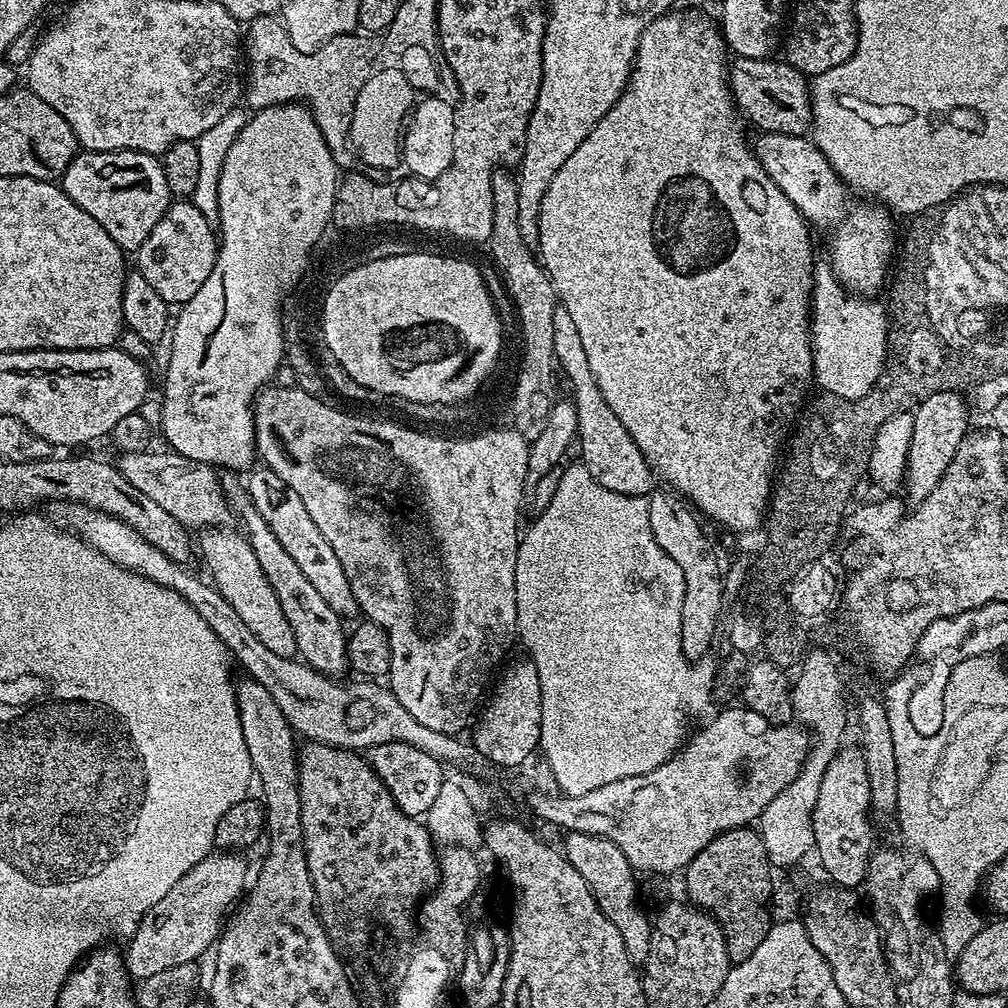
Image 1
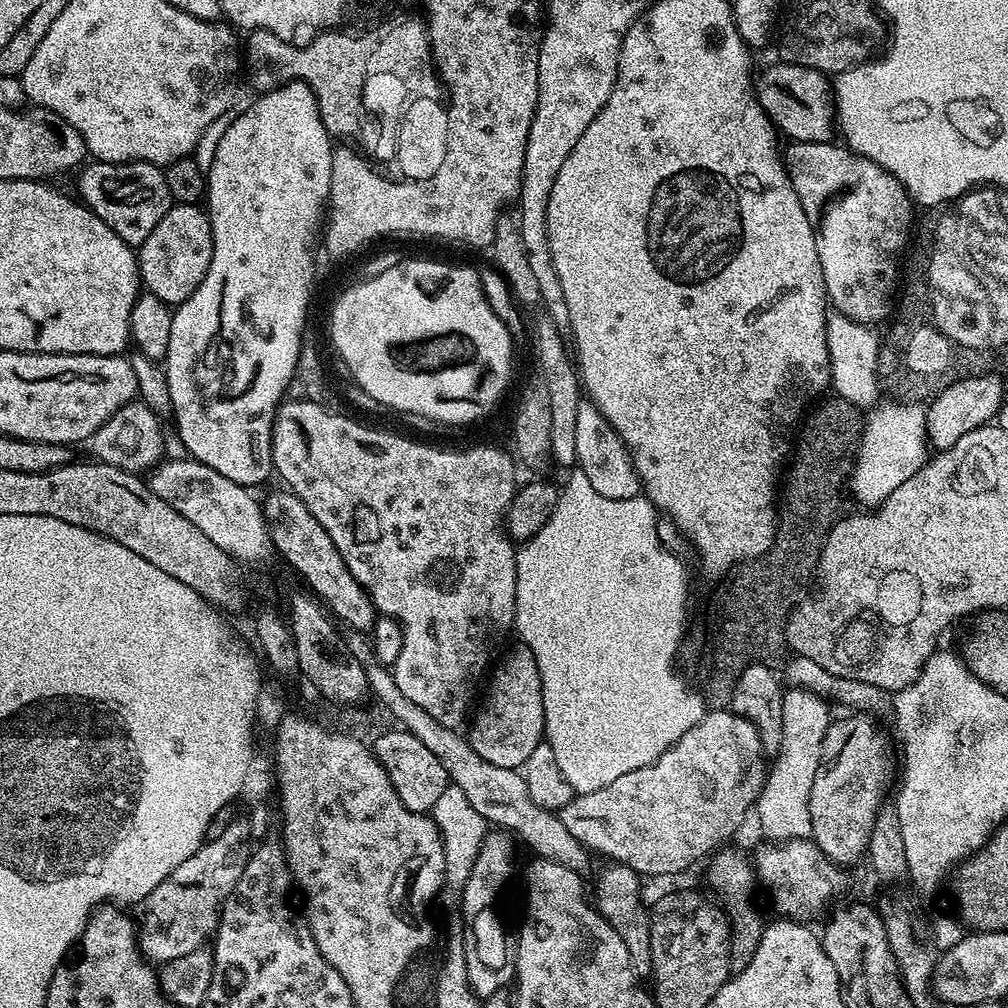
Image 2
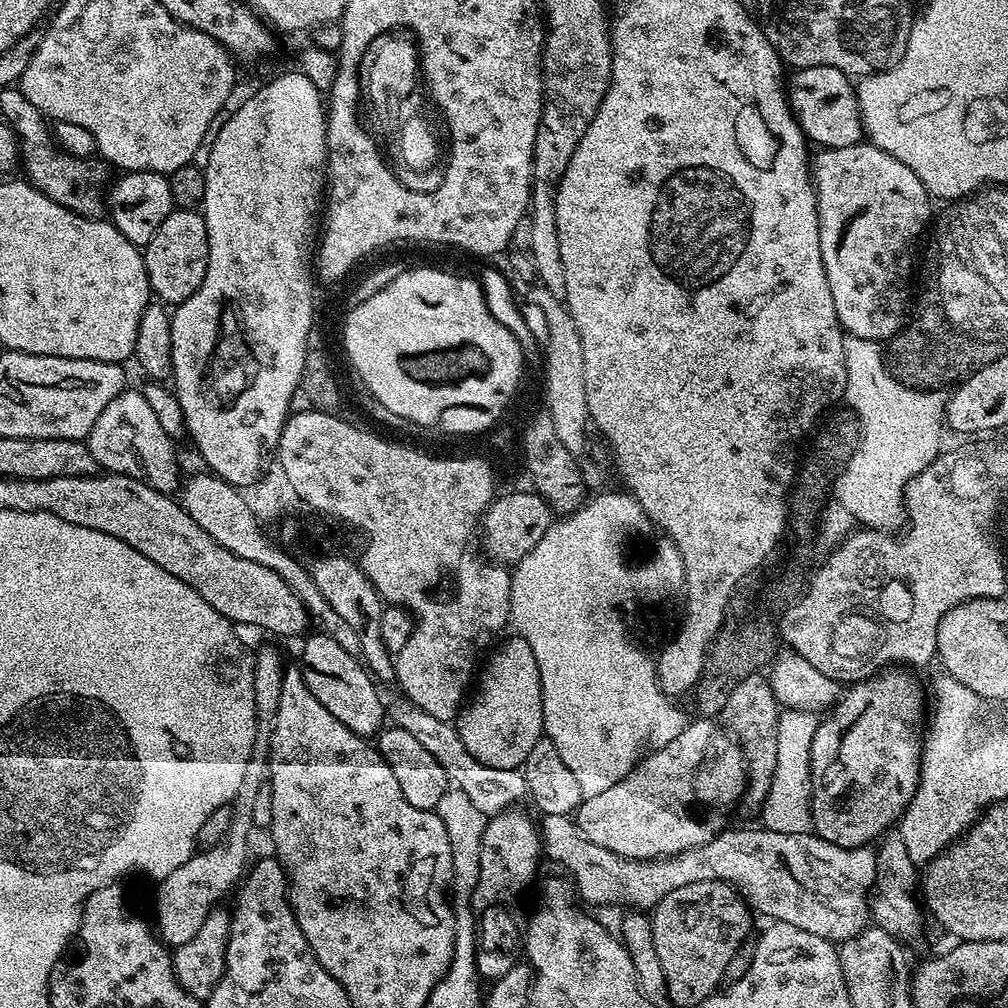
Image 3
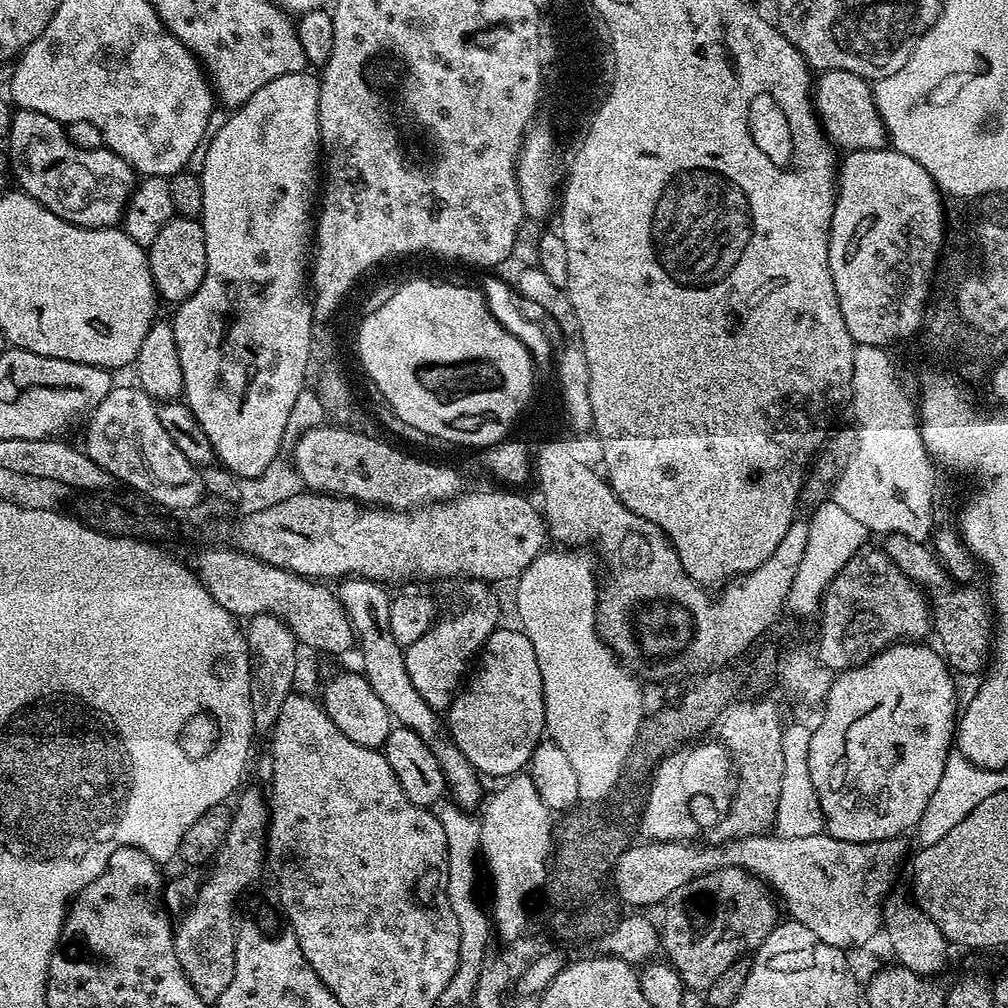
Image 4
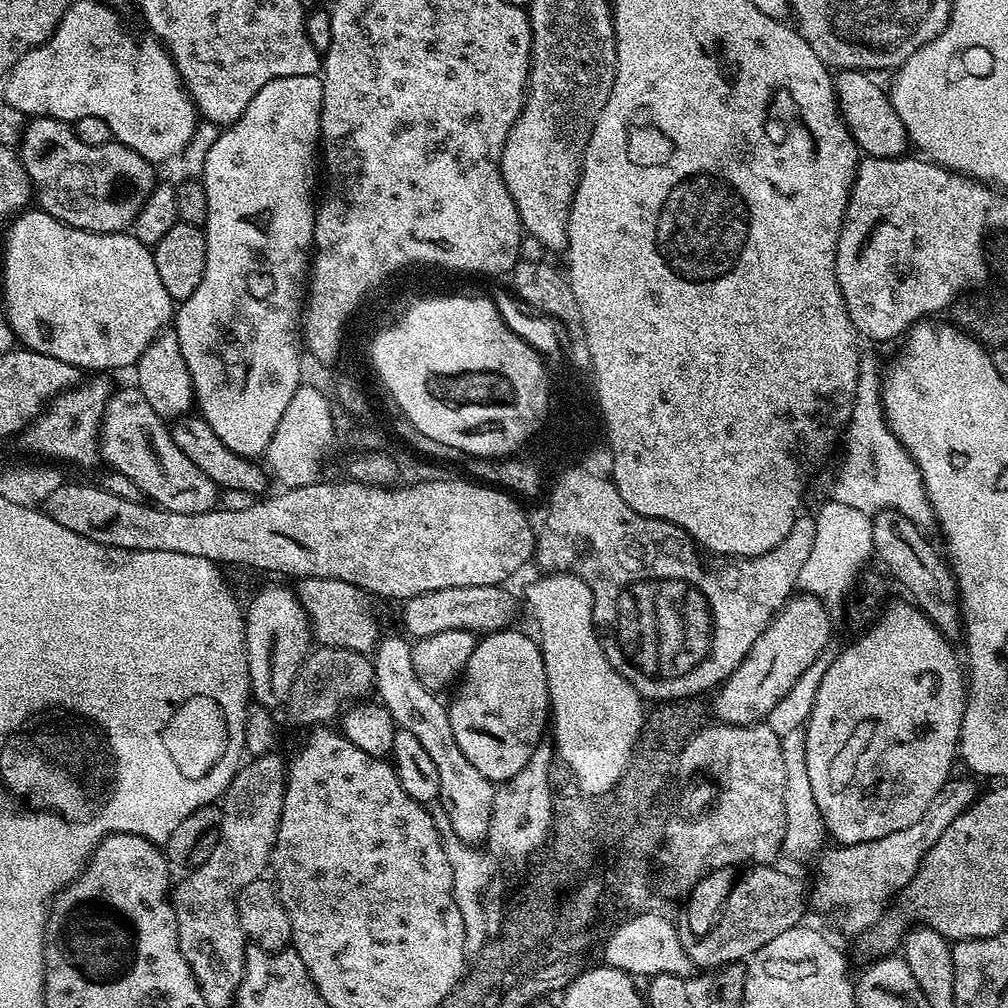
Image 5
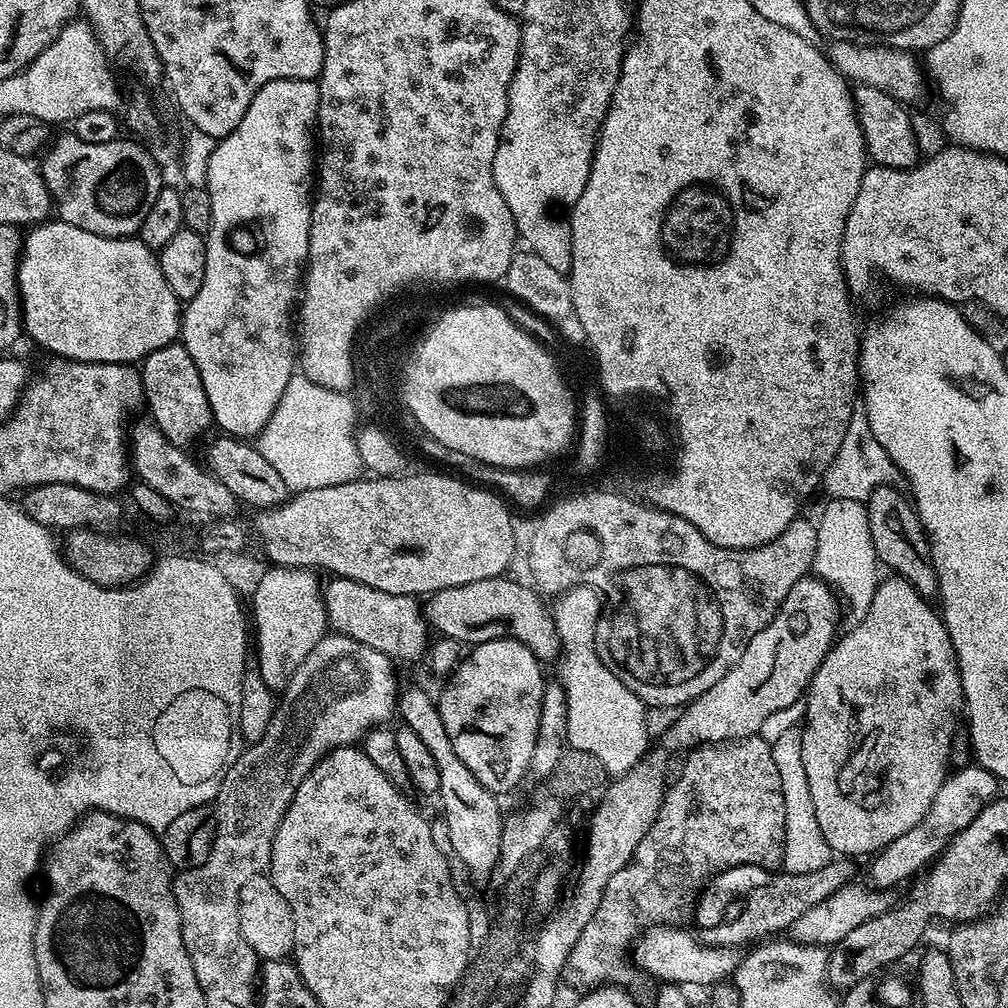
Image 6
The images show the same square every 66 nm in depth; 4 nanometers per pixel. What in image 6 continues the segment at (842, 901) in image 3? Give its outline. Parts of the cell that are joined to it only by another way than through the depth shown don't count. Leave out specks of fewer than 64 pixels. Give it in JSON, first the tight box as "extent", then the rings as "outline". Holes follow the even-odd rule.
{"extent":[871,762,998,890],"outline":[[[969,762],[965,768],[960,768],[945,776],[938,794],[934,794],[934,802],[930,802],[930,810],[926,810],[926,818],[918,822],[902,838],[894,838],[894,842],[887,844],[871,857],[871,883],[879,889],[888,890],[888,887],[909,880],[922,869],[931,865],[932,861],[943,852],[949,841],[953,840],[992,800],[997,799],[998,781],[996,776],[981,768],[975,762]],[[920,868],[920,869],[919,869]]]}

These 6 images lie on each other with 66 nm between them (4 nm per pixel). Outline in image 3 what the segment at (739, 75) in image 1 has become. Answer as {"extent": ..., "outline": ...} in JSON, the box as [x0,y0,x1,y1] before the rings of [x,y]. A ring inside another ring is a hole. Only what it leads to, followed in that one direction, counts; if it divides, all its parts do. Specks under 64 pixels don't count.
{"extent":[786,66,865,149],"outline":[[[834,66],[795,69],[787,77],[786,95],[792,116],[813,145],[820,144],[816,146],[821,149],[841,148],[854,146],[865,139],[864,123],[860,121],[860,108],[856,105],[856,90],[853,81],[842,70],[834,70]]]}

